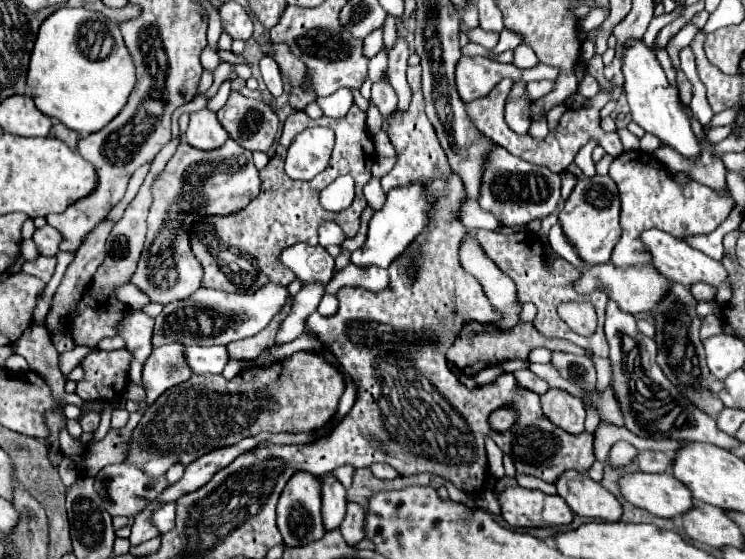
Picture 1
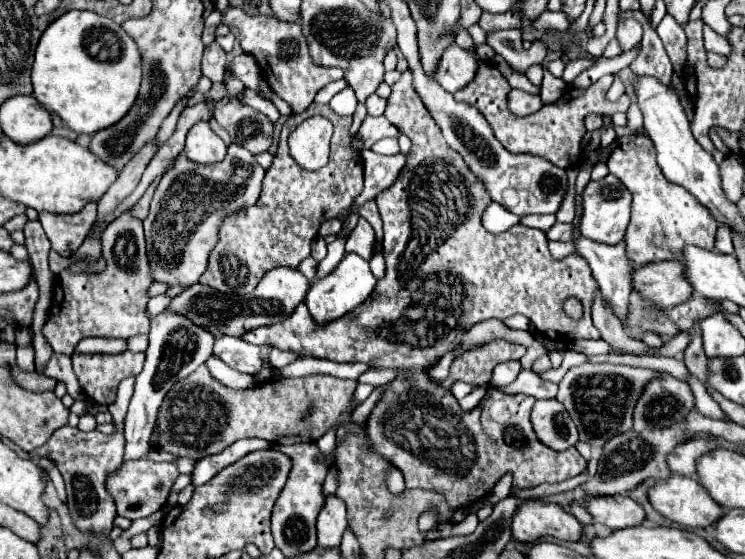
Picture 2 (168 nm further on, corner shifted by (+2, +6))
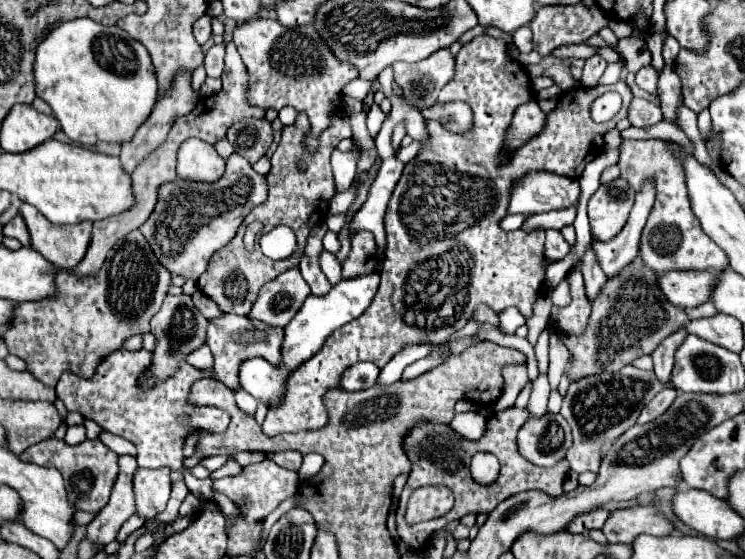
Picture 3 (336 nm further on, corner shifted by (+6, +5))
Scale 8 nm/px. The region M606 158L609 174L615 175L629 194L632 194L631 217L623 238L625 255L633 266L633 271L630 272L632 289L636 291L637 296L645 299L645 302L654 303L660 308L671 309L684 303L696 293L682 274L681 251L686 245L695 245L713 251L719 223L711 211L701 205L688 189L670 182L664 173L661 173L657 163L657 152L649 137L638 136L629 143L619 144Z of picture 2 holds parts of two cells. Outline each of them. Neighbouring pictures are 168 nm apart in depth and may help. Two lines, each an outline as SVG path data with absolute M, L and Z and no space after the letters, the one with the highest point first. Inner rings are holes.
M638 136L629 143L619 144L606 158L609 174L615 175L632 194L631 217L623 243L633 267L664 260L681 261L681 251L686 245L714 250L719 223L688 189L670 182L661 173L657 152L649 137Z
M664 260L633 267L630 272L632 289L645 302L671 309L696 295L692 285L682 274L678 260Z

